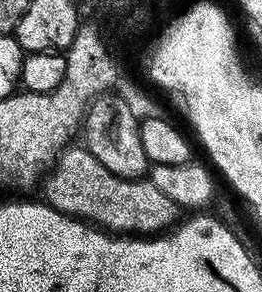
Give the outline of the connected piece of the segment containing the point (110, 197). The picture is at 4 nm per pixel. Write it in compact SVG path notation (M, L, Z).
M71 144L58 155L52 169L45 175L40 190L46 193L44 201L53 210L80 218L119 236L157 236L169 231L180 218L180 207L168 200L168 196L156 188L156 184L141 178L121 178L108 172L108 168L104 168L104 164L100 164L100 160L96 160L96 156L92 156L92 152L82 144Z

